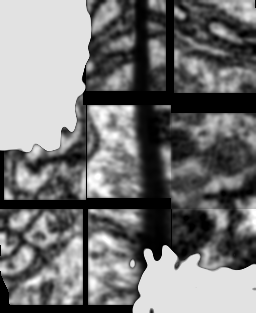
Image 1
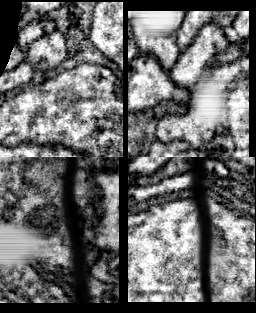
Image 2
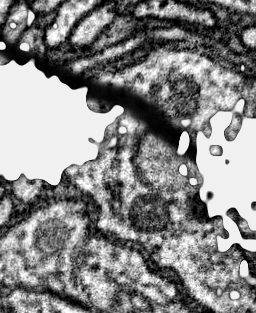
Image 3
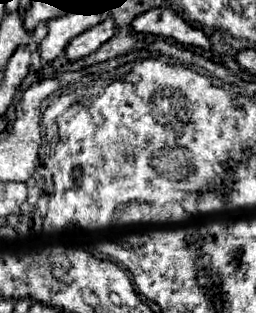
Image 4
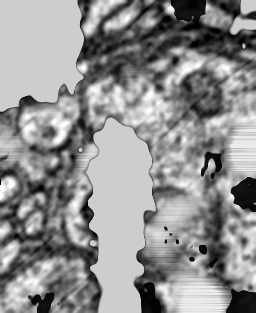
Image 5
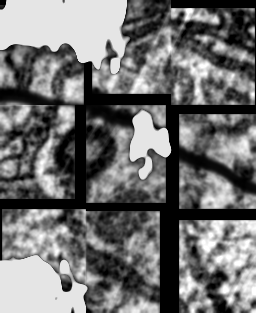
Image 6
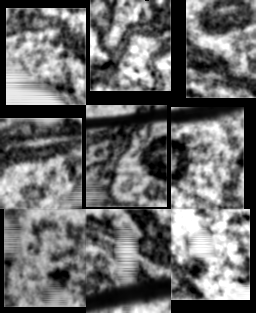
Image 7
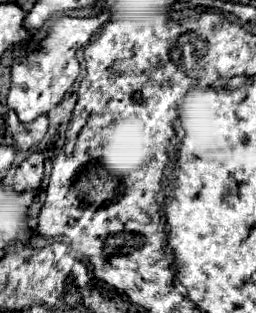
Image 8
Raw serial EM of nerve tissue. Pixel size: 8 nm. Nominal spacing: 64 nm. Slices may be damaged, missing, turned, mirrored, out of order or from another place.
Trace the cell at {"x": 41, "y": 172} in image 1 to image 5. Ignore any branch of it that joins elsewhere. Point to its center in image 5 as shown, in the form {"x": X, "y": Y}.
{"x": 37, "y": 167}

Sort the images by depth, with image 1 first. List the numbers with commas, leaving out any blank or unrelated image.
1, 2, 3, 4, 5, 6, 7, 8

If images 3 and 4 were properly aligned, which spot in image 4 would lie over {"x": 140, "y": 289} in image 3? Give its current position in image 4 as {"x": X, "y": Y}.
{"x": 128, "y": 308}

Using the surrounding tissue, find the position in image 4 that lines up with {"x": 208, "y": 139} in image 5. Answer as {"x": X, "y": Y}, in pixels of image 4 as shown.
{"x": 176, "y": 157}

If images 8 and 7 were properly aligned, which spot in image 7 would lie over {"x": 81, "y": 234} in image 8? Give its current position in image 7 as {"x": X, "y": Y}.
{"x": 76, "y": 18}

